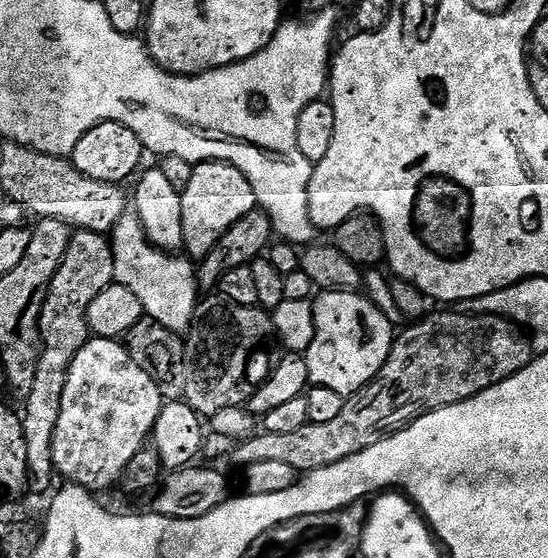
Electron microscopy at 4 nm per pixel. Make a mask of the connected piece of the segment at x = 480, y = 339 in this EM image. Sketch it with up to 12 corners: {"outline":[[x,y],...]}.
{"outline":[[433,313],[336,419],[255,432],[229,464],[302,475],[531,360],[505,317]]}

